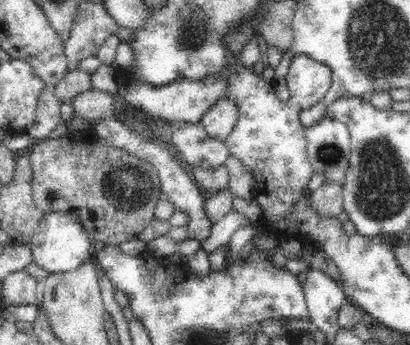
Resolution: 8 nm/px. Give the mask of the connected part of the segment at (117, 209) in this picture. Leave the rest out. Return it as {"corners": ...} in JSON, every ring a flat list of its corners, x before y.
{"corners":[[74,132,58,139,33,142,28,154,33,168,31,189,35,205,45,214,61,212,77,216,88,232,90,241,100,246,115,246,125,241,138,240,140,233,156,218,154,209,163,195,159,173,146,159,110,146,101,138,90,135,90,132]]}

